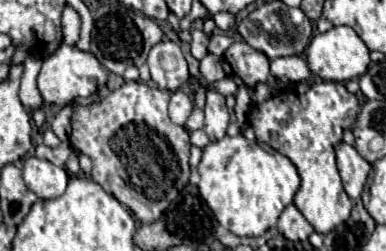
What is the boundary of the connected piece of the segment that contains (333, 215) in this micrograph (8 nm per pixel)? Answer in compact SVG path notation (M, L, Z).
M318 82L312 84L304 96L298 96L294 90L280 90L266 102L254 104L248 116L244 136L270 144L298 168L302 186L296 192L294 204L320 234L332 232L350 218L352 200L344 192L336 168L336 146L344 130L352 130L356 114L360 114L360 100L356 94L350 94L340 82Z

